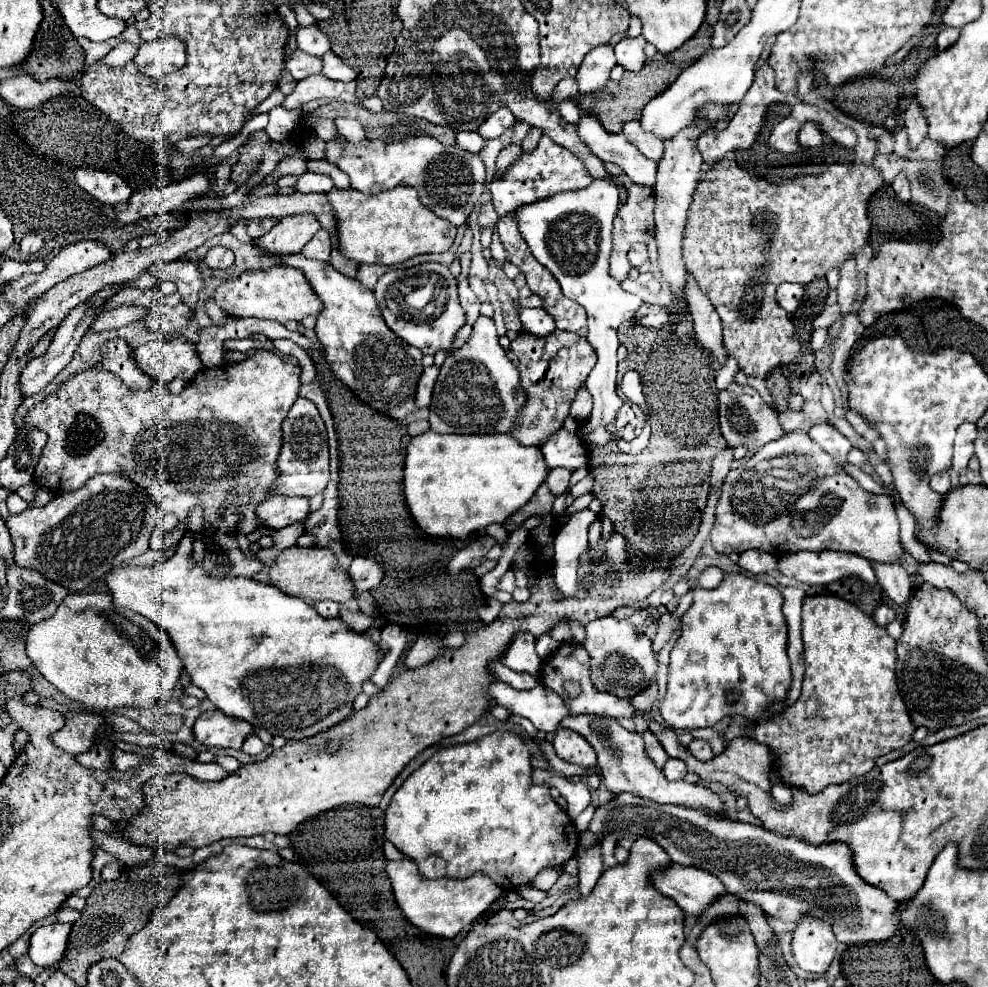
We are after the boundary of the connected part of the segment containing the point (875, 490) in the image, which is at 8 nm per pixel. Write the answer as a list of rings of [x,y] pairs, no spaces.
[[[848,461],[843,463],[844,470],[851,475],[857,482],[867,490],[873,494],[885,494],[886,492],[883,490],[881,492],[881,488],[883,487],[881,484],[872,480],[872,477],[861,471],[857,466],[850,464]]]

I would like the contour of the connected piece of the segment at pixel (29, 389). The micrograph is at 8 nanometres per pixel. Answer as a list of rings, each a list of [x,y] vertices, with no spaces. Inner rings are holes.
[[[85,304],[73,308],[73,312],[57,328],[57,334],[53,336],[53,342],[49,344],[47,352],[39,358],[33,358],[25,366],[25,374],[21,374],[23,396],[43,390],[71,362],[77,344],[85,336],[89,324],[93,322],[95,312],[99,310],[103,308],[91,308]]]

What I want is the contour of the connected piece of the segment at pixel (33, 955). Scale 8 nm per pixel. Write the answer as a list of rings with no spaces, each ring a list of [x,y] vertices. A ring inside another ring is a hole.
[[[49,924],[41,926],[31,934],[31,946],[29,946],[29,958],[41,966],[49,968],[55,966],[67,948],[67,936],[73,924]]]

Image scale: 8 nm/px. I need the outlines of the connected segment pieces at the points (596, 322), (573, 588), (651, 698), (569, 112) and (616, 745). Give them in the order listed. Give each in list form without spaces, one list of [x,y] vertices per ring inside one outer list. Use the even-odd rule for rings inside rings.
[[[619,176],[599,178],[583,190],[553,194],[549,198],[517,208],[519,232],[531,248],[533,256],[557,278],[563,294],[587,310],[587,340],[597,352],[597,364],[585,382],[589,394],[593,396],[593,412],[583,424],[585,448],[604,446],[613,440],[614,435],[609,430],[609,424],[615,425],[617,412],[623,406],[623,400],[617,396],[615,382],[619,348],[617,328],[625,320],[633,320],[637,308],[641,306],[641,298],[623,292],[621,284],[609,274],[609,254],[613,244],[611,230],[619,206],[619,188]]]
[[[581,510],[573,514],[555,536],[553,554],[553,578],[565,596],[575,596],[579,584],[579,560],[587,548],[587,528],[597,518],[591,510]]]
[[[655,682],[649,686],[649,690],[645,690],[643,694],[637,694],[633,700],[631,700],[631,706],[635,708],[635,712],[643,712],[645,716],[649,714],[651,706],[657,702],[657,686]]]
[[[575,98],[563,100],[563,102],[559,104],[559,112],[561,112],[561,116],[563,116],[567,122],[573,124],[573,120],[577,120],[577,116],[579,116],[579,104],[577,104],[577,100],[575,100]]]
[[[571,714],[559,722],[559,728],[569,728],[581,734],[597,752],[599,756],[599,768],[603,772],[603,782],[613,794],[621,792],[631,792],[635,796],[661,802],[661,804],[689,804],[689,806],[701,806],[707,808],[709,814],[719,814],[725,816],[725,808],[719,800],[719,796],[709,790],[703,784],[689,784],[685,780],[679,782],[669,782],[665,780],[663,772],[651,764],[645,756],[645,744],[643,738],[637,732],[629,732],[623,726],[619,726],[613,718],[605,716],[593,716],[593,714]],[[599,726],[599,728],[597,728]]]

